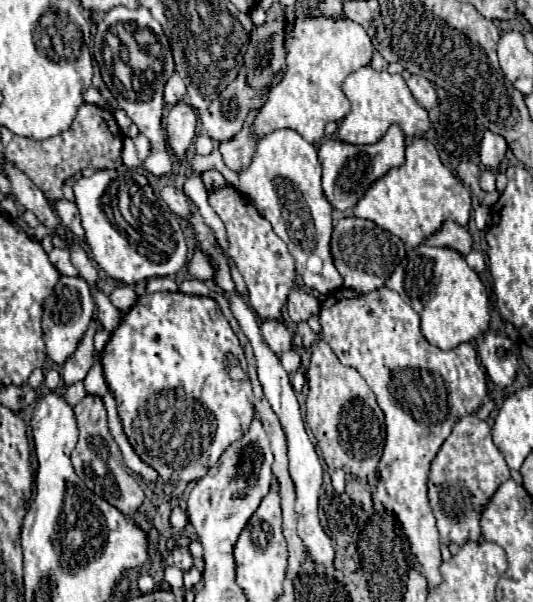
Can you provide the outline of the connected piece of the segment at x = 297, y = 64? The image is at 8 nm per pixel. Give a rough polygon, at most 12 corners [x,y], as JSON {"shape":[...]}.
{"shape":[[294,16],[286,78],[254,136],[294,128],[310,144],[340,122],[348,74],[372,58],[352,20]]}

